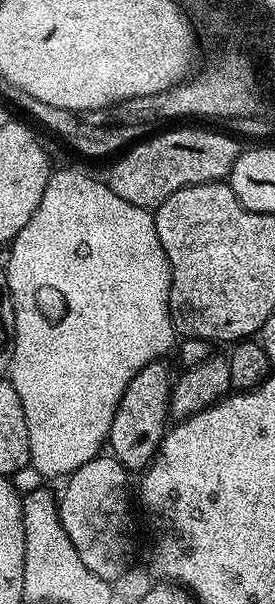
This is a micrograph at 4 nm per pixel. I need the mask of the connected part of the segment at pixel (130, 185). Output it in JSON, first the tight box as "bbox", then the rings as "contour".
{"bbox":[106,126,241,210],"contour":[[[188,126],[173,127],[176,128],[173,132],[158,134],[150,140],[143,139],[129,147],[124,152],[126,154],[114,162],[117,163],[106,176],[108,187],[126,202],[139,208],[155,210],[180,188],[189,188],[191,184],[227,181],[234,162],[241,154],[241,145],[236,145],[231,135],[223,136],[208,128],[184,127]]]}

